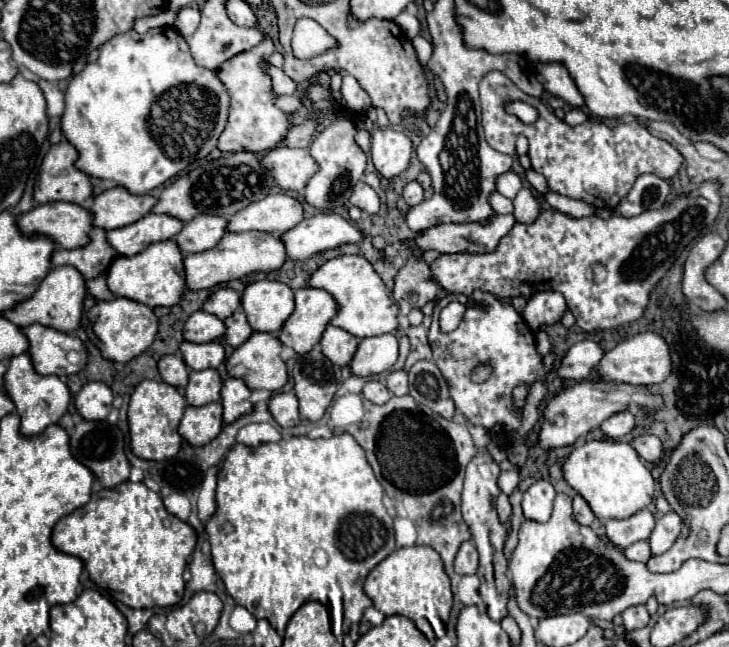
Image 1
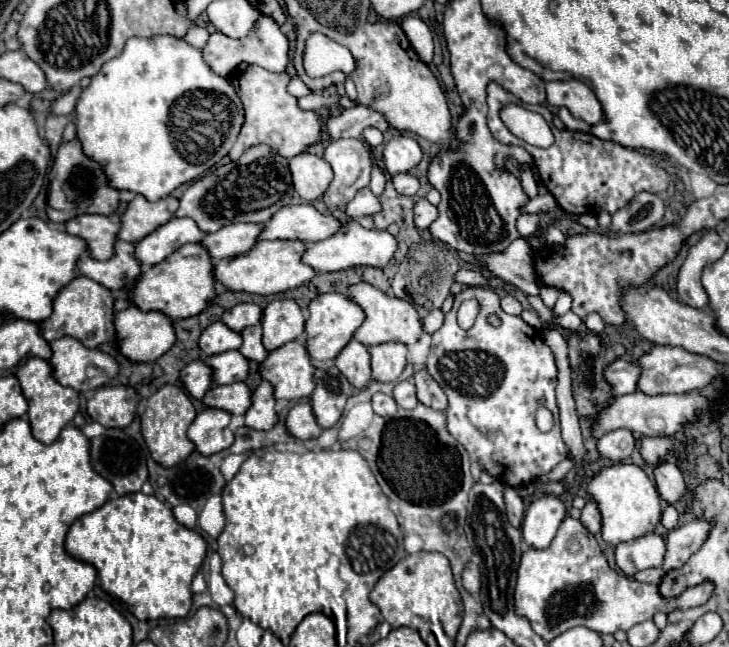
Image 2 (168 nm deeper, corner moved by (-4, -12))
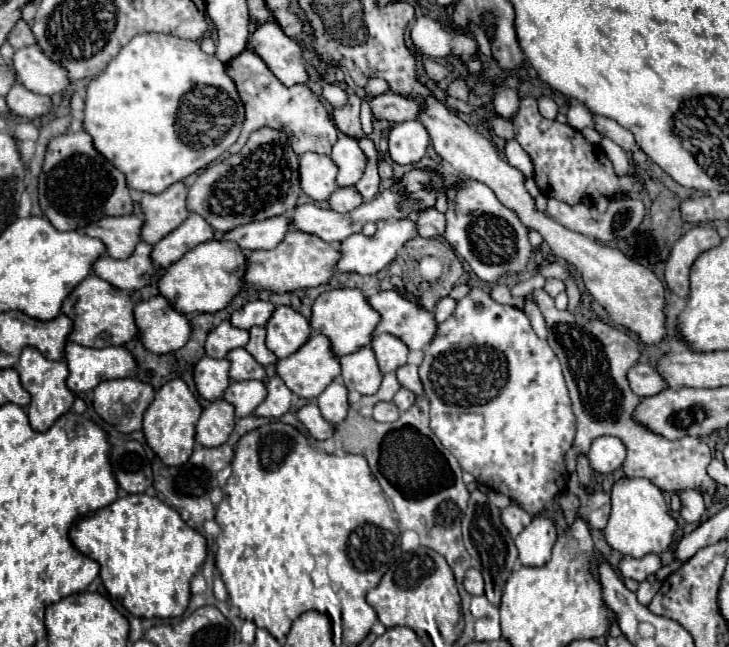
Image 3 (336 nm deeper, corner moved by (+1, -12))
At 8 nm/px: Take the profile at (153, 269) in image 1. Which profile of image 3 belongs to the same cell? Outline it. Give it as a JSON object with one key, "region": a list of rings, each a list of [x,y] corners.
{"region":[[[210,240],[206,244],[198,244],[182,256],[182,260],[174,262],[166,268],[166,274],[160,278],[158,288],[160,294],[178,308],[182,314],[190,312],[218,312],[228,306],[228,302],[242,290],[246,274],[246,256],[236,242],[230,240]]]}

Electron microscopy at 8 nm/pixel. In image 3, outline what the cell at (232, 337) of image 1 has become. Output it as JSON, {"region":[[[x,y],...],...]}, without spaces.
{"region":[[[254,326],[250,330],[250,342],[244,346],[262,366],[268,366],[268,364],[276,364],[278,362],[278,356],[274,352],[268,350],[266,346],[266,328],[262,326]]]}

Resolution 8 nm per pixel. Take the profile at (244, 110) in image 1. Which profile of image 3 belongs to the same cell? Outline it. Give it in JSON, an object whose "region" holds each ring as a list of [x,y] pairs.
{"region":[[[244,50],[238,56],[234,56],[226,64],[226,72],[234,80],[238,92],[242,96],[244,108],[246,108],[246,120],[242,126],[242,134],[230,146],[230,154],[240,152],[244,148],[248,136],[254,130],[264,128],[264,126],[282,128],[290,136],[290,144],[298,156],[302,156],[306,152],[316,152],[316,154],[330,154],[332,152],[332,146],[338,140],[338,128],[336,128],[328,108],[324,106],[324,102],[308,86],[296,84],[294,88],[286,88],[270,72],[270,68],[264,64],[264,60],[252,50]]]}

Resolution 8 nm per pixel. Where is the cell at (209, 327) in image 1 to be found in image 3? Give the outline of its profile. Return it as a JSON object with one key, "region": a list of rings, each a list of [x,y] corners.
{"region":[[[224,320],[218,328],[214,328],[208,334],[206,340],[206,356],[210,358],[226,358],[226,354],[234,348],[246,346],[250,340],[248,330],[236,328],[230,324],[230,320]]]}

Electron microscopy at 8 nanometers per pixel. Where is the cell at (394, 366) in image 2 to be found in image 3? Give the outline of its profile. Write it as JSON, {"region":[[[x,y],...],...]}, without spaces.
{"region":[[[392,334],[376,336],[372,340],[372,350],[376,352],[382,372],[394,372],[396,368],[404,366],[408,360],[408,346]]]}

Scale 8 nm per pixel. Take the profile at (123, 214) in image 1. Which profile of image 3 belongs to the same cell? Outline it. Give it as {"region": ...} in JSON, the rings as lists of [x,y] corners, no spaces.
{"region":[[[176,182],[160,194],[144,194],[140,202],[144,212],[144,242],[156,244],[188,218],[190,212],[186,208],[186,194],[188,188],[184,186],[184,182]]]}

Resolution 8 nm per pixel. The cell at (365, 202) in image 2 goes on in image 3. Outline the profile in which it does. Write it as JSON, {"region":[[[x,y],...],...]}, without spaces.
{"region":[[[354,186],[336,188],[336,192],[328,198],[328,204],[334,212],[350,212],[350,210],[358,208],[358,204],[362,204],[362,196]]]}

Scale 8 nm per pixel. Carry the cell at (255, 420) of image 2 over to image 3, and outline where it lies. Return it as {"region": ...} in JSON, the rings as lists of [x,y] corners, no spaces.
{"region":[[[274,376],[266,382],[268,388],[268,396],[266,400],[256,408],[256,416],[266,416],[266,418],[280,418],[282,414],[286,414],[290,410],[290,402],[292,402],[292,392],[286,388],[284,380],[280,376]]]}

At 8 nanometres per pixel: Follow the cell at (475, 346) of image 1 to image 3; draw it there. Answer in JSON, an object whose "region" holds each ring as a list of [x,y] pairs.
{"region":[[[472,288],[470,294],[458,302],[454,314],[438,326],[434,340],[424,348],[420,380],[430,400],[432,432],[476,482],[508,496],[534,516],[552,506],[554,498],[566,490],[568,470],[564,456],[576,436],[576,416],[568,388],[554,390],[554,386],[564,382],[558,358],[548,342],[536,336],[520,308],[502,306],[484,290]]]}

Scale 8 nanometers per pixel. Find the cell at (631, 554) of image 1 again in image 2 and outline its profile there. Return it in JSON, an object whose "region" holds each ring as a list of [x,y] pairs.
{"region":[[[647,568],[647,570],[639,570],[633,578],[639,580],[639,582],[647,582],[647,584],[659,584],[659,580],[663,578],[663,570],[661,568]]]}

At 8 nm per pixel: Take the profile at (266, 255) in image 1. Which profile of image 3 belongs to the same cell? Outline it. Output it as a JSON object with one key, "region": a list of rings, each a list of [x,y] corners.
{"region":[[[292,228],[282,240],[282,244],[278,244],[274,250],[256,250],[250,253],[247,257],[244,280],[248,284],[256,284],[260,290],[296,292],[300,288],[328,284],[340,258],[342,258],[342,252],[338,242],[328,244],[314,234]]]}

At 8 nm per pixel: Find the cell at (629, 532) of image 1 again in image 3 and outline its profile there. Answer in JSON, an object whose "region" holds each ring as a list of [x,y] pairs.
{"region":[[[650,554],[650,556],[644,556],[644,558],[630,558],[630,556],[624,556],[618,570],[624,578],[632,578],[636,582],[642,582],[646,580],[648,576],[652,576],[656,570],[660,570],[660,558]]]}

